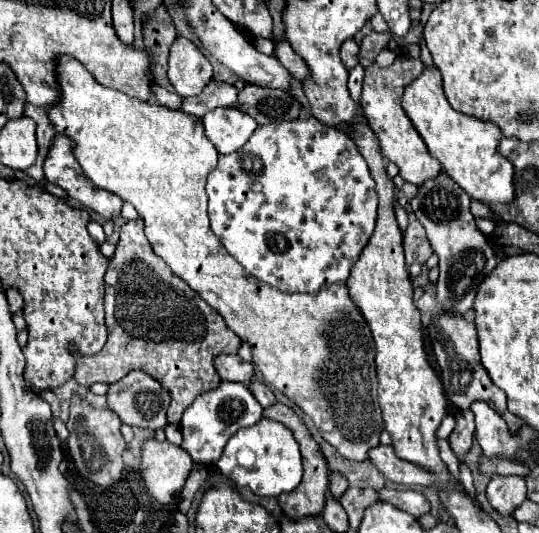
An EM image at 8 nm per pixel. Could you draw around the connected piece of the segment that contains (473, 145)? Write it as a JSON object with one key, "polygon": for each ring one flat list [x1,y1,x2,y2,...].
{"polygon":[[426,67,424,73,412,81,402,97,402,107,416,131,422,135,428,151,436,157,444,171,476,201,492,205,492,203,512,203,516,199,512,179,514,167,498,155,498,141,502,137,500,129,494,123,480,121,476,117,458,113,446,99,442,77,436,67]]}

